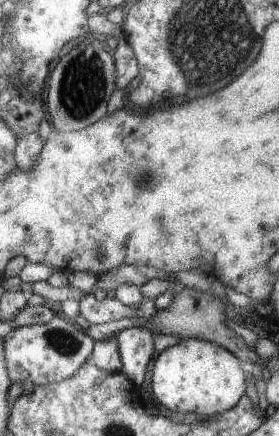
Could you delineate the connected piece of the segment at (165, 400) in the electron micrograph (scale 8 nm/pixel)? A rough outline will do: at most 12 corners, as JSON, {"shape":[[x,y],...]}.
{"shape":[[184,338],[152,369],[155,404],[210,418],[246,393],[233,352]]}

